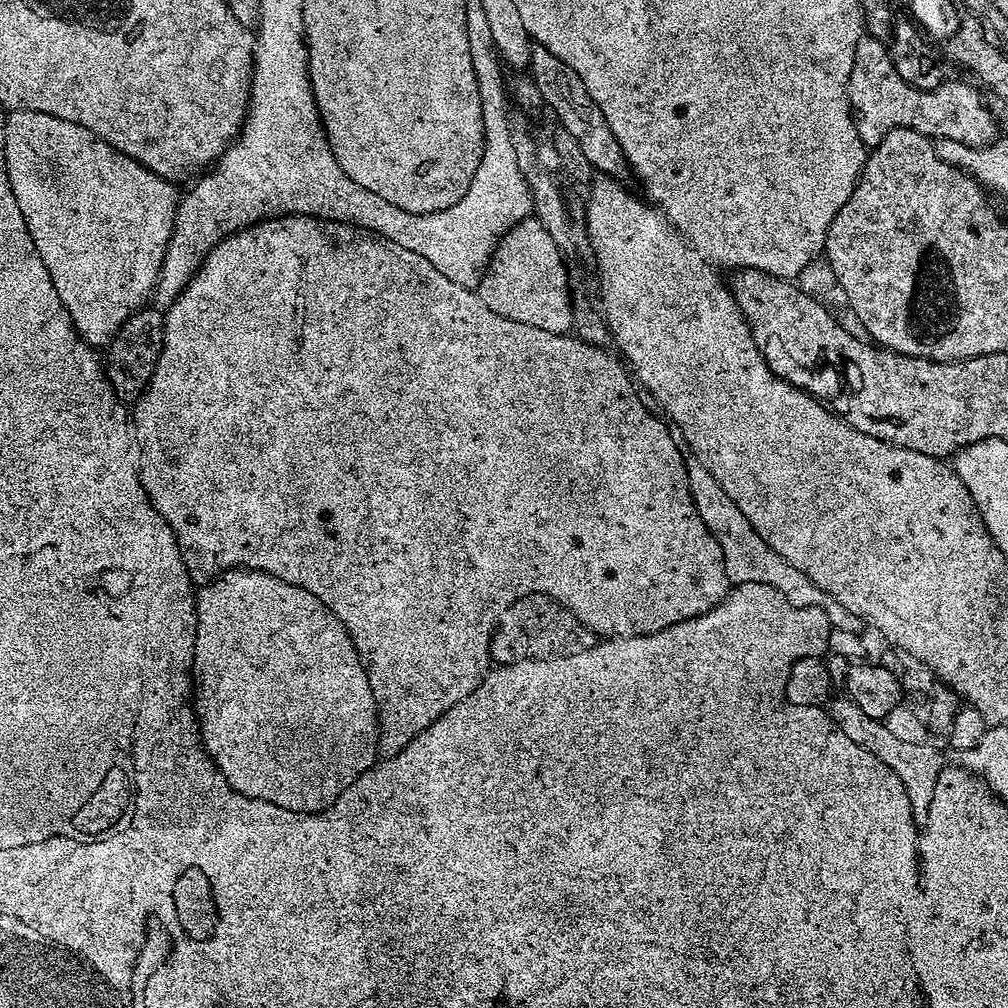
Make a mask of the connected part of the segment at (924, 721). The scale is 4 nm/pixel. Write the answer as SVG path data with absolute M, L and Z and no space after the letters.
M839 597L835 598L835 601L837 607L843 607L845 612L855 616L856 620L850 622L846 630L842 631L831 626L827 643L838 647L838 652L842 656L852 656L848 658L861 658L866 662L888 665L895 680L896 709L899 710L899 717L903 719L902 730L906 734L907 741L949 745L949 728L956 730L958 704L969 704L970 698L953 684L951 679L944 676L944 673L936 668L936 664L929 664L927 657L917 656L911 649L904 648L895 640L891 640L879 625L872 624L867 617L858 616L859 613L848 608Z

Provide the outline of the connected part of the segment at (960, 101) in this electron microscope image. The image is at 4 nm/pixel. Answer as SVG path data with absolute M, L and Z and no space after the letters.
M863 35L856 47L854 66L848 79L848 106L856 123L858 138L865 146L882 142L884 135L895 128L918 130L929 138L947 138L953 145L966 148L987 146L997 139L998 125L991 107L960 80L949 79L932 91L910 86L894 70L892 56L885 41Z

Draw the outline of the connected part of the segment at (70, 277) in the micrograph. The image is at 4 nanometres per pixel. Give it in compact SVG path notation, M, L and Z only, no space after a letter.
M15 110L7 113L8 121L4 124L4 144L2 151L6 154L6 170L10 178L10 190L14 190L14 198L18 202L18 210L22 210L22 218L26 222L26 230L30 230L30 238L54 282L54 290L62 302L62 306L70 314L74 322L84 320L82 335L87 344L106 346L110 343L121 326L141 308L149 303L150 297L156 290L156 279L160 276L162 262L166 258L166 246L172 237L174 222L176 221L176 205L178 192L175 192L173 181L163 180L146 166L142 166L134 158L122 154L110 142L98 138L86 126L78 126L78 122L66 122L66 118L54 118L49 112L35 112L34 110Z

